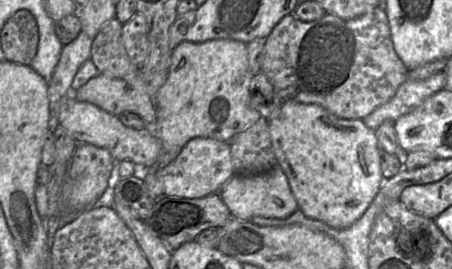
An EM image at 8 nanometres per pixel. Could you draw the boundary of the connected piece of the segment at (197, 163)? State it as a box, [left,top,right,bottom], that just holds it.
[156,137,234,198]

